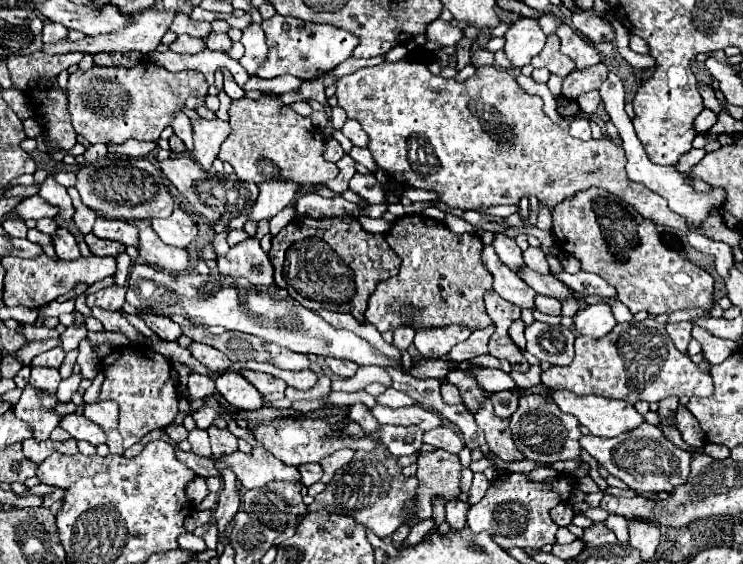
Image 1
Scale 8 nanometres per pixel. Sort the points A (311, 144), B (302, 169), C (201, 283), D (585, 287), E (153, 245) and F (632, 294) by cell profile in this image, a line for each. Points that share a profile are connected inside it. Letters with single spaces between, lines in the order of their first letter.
A B
C
D
E
F

